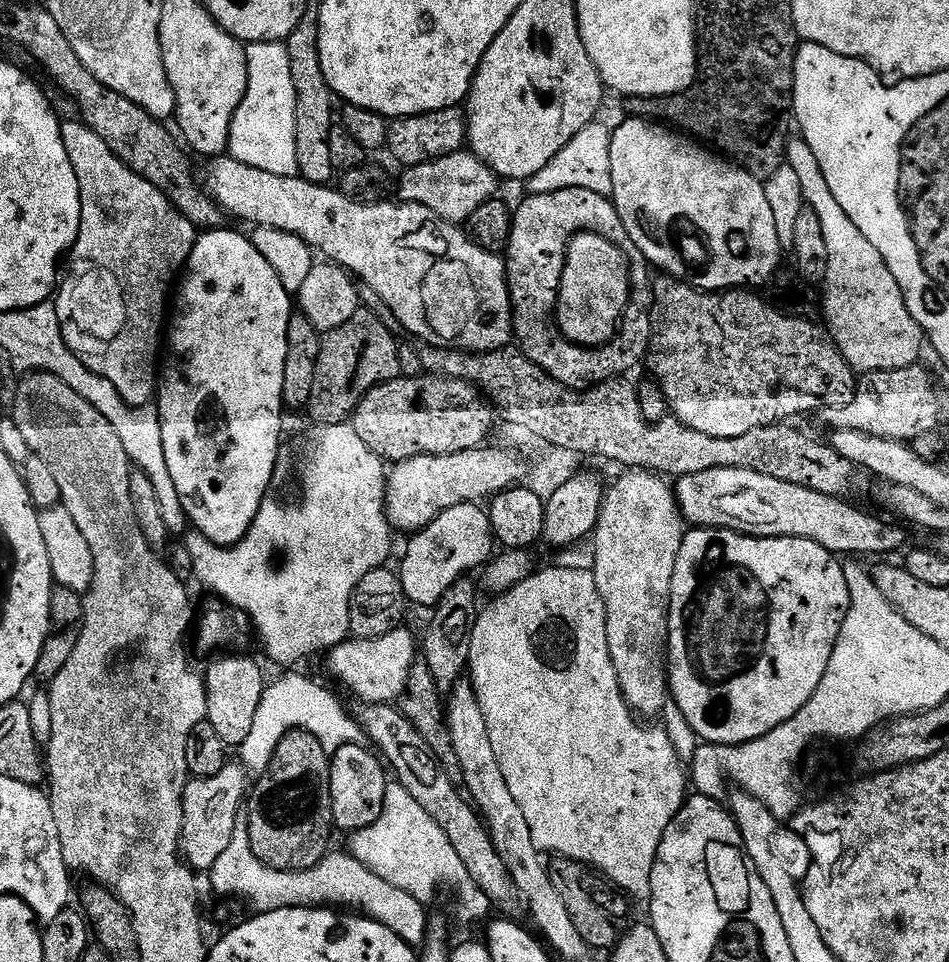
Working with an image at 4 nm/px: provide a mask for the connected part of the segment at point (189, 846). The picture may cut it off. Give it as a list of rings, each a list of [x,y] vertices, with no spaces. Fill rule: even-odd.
[[[229,762],[217,776],[192,778],[185,786],[184,825],[180,831],[182,856],[197,873],[203,874],[211,870],[214,862],[222,858],[226,846],[230,846],[234,826],[241,815],[242,805],[250,788],[248,779],[250,776],[243,763]]]

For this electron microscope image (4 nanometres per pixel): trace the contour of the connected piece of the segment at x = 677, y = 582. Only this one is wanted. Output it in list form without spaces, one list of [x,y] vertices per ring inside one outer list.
[[[697,528],[685,531],[684,541],[678,550],[678,558],[674,566],[672,579],[672,601],[668,604],[668,691],[671,703],[676,703],[684,720],[701,736],[704,744],[745,744],[754,738],[762,738],[762,734],[770,734],[782,722],[794,718],[806,702],[818,690],[818,682],[822,682],[822,674],[826,674],[826,666],[830,666],[830,654],[834,654],[834,646],[840,637],[842,622],[846,618],[848,608],[852,604],[850,592],[852,588],[846,577],[844,568],[830,550],[818,546],[818,542],[793,536],[743,536],[729,528]]]

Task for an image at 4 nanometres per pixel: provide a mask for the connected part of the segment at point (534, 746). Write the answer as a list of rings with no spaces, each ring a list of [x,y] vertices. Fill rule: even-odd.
[[[587,567],[546,568],[542,572],[538,570],[518,586],[497,595],[493,600],[496,601],[485,612],[483,609],[475,617],[468,668],[472,685],[478,694],[478,702],[484,711],[486,730],[490,734],[490,746],[494,746],[494,758],[500,760],[500,769],[506,778],[506,786],[510,786],[510,794],[514,794],[514,802],[518,802],[526,818],[526,826],[530,826],[532,841],[541,853],[564,856],[568,860],[577,860],[579,864],[589,865],[611,880],[619,891],[629,897],[637,896],[640,902],[647,901],[650,894],[650,874],[654,858],[658,854],[658,846],[662,842],[662,834],[684,807],[684,768],[680,765],[680,756],[676,753],[671,738],[656,728],[643,728],[639,724],[641,721],[634,715],[624,700],[623,693],[620,692],[618,674],[614,670],[606,638],[604,603],[598,594],[594,574]]]

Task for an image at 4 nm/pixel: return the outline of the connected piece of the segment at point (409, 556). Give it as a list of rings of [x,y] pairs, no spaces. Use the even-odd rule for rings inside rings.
[[[479,503],[450,506],[450,510],[438,514],[434,522],[420,529],[409,540],[412,541],[404,552],[404,561],[398,567],[398,575],[405,597],[416,604],[434,606],[442,594],[454,586],[456,580],[471,573],[468,572],[471,568],[479,569],[487,565],[494,556],[492,523],[487,511]]]

